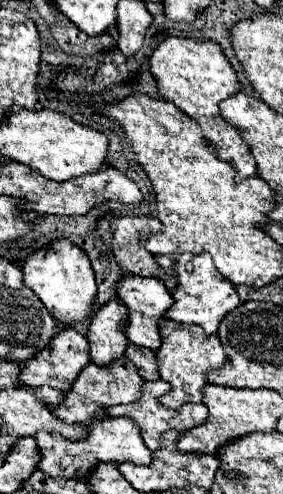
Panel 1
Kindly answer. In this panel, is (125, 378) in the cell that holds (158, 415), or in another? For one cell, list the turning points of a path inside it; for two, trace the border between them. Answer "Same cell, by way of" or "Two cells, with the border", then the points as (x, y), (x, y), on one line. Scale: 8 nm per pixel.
Two cells, with the border (109, 417), (106, 412), (107, 407), (117, 406), (118, 404), (131, 404), (138, 401), (142, 397), (142, 386), (147, 381)

